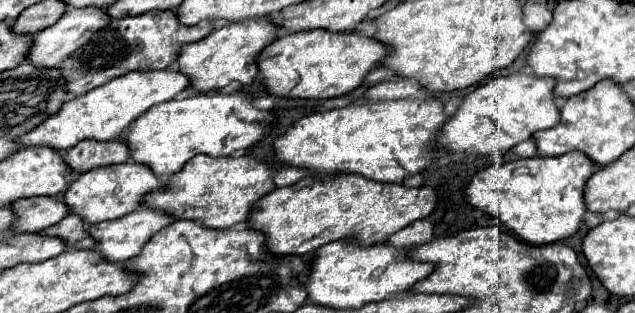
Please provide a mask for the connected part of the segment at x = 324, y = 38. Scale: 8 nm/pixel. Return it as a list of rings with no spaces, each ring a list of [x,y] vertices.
[[[309,30],[275,38],[275,42],[261,50],[257,58],[257,68],[265,92],[271,96],[323,100],[345,96],[355,90],[365,74],[381,62],[381,56],[385,58],[387,54],[389,48],[379,44],[375,38],[347,32]]]

